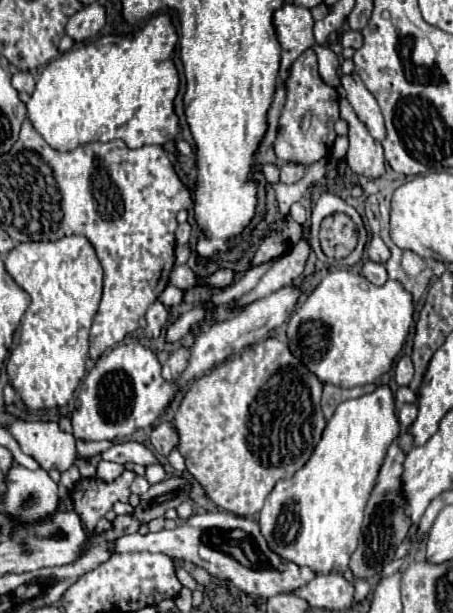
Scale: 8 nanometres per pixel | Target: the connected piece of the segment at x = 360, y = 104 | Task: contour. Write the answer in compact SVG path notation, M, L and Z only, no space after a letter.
M355 72L341 74L341 86L345 88L349 104L353 106L359 120L367 126L369 134L381 142L385 138L385 124L383 124L383 116L381 116L379 104L373 98L373 94L365 88L365 84L359 80Z

